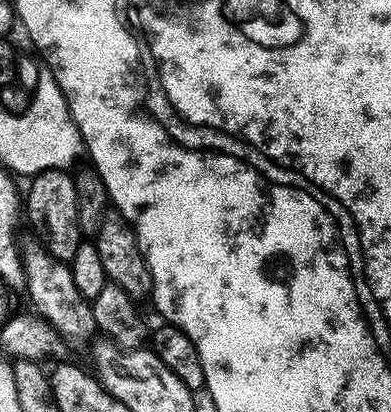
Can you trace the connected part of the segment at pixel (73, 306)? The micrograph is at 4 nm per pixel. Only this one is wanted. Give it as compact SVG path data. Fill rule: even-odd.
M39 241L22 244L21 258L23 260L22 282L27 283L27 295L33 305L31 307L38 315L69 339L96 334L96 319L93 317L90 302L83 296L81 289L77 289L70 266L52 257Z

